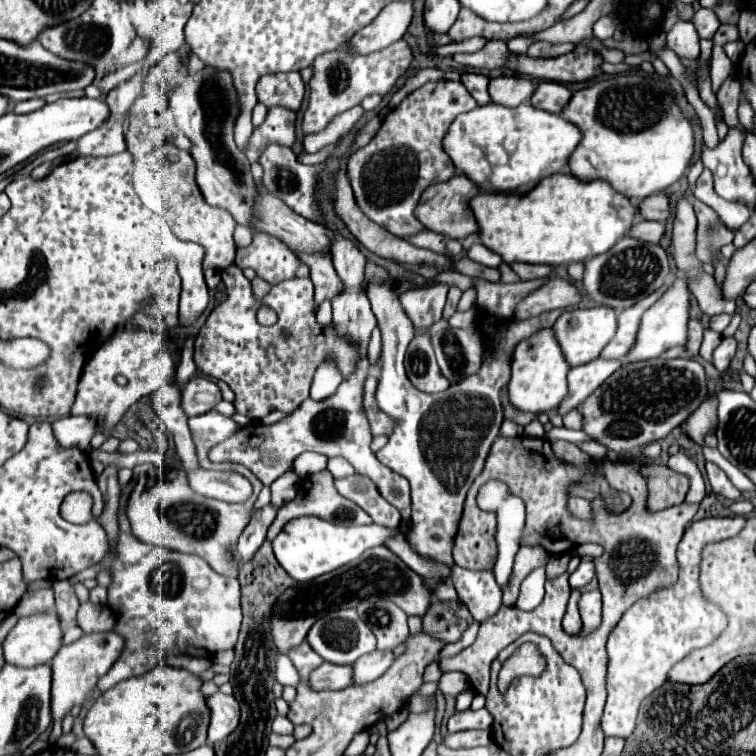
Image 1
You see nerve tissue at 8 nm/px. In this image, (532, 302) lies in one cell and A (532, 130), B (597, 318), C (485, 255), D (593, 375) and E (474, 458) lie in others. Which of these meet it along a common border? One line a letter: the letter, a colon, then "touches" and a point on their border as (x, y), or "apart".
A: apart
B: touches (571, 307)
C: apart
D: apart
E: touches (538, 314)

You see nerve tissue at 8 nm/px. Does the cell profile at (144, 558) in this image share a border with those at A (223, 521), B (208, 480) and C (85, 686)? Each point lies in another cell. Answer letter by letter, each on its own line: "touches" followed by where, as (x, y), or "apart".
A: touches (175, 549)
B: apart
C: touches (117, 657)

